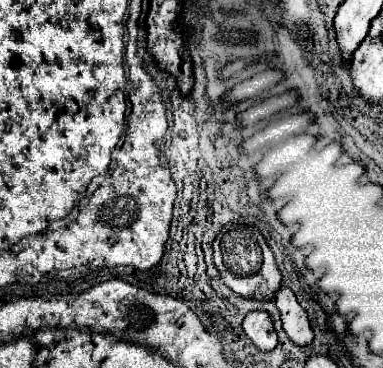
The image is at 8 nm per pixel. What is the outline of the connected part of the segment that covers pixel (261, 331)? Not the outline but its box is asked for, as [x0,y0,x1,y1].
[242,311,278,351]

